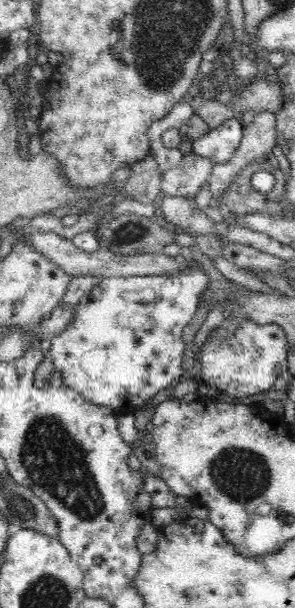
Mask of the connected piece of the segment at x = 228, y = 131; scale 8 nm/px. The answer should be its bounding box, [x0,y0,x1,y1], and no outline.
[191,119,243,164]

